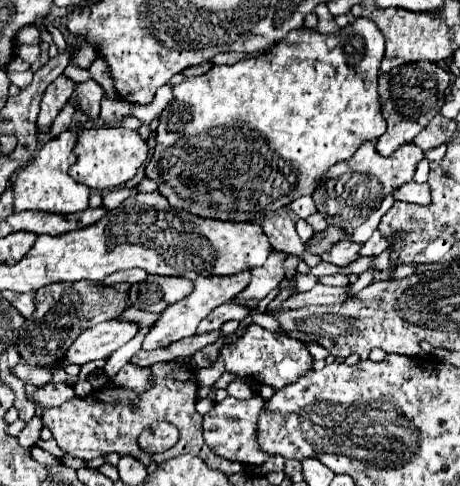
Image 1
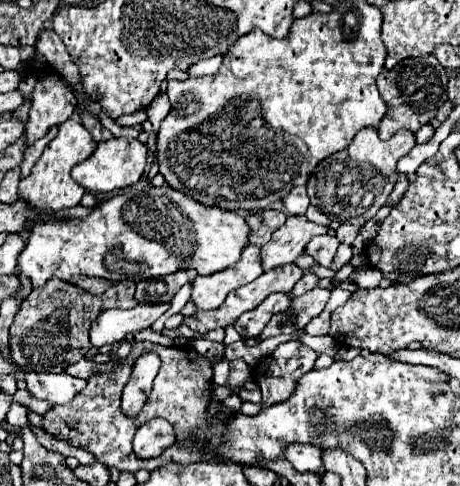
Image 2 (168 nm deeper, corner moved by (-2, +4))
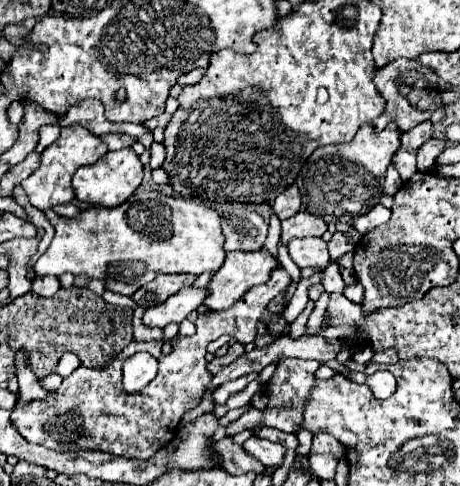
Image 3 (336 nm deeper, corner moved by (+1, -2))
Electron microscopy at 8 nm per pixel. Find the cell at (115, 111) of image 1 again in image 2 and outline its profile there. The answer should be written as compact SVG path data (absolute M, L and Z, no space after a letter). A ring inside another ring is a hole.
M140 109L140 111L136 111L136 113L130 113L130 115L124 115L124 117L118 117L116 123L118 123L118 125L124 125L124 127L136 127L136 125L142 125L146 119L148 119L146 111Z

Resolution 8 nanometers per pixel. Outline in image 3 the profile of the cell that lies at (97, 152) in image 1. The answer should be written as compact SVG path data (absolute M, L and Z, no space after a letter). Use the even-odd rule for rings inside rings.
M127 147L121 151L107 151L97 163L79 167L73 175L73 191L75 197L83 203L99 207L117 207L119 203L131 197L131 193L141 185L141 181L143 181L143 165L139 161L139 155Z

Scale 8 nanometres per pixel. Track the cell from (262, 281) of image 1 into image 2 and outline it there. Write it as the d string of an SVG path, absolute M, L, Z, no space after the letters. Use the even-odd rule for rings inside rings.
M290 215L286 223L276 229L272 239L262 247L262 267L270 271L274 267L294 263L298 255L302 255L306 243L314 235L328 233L326 225L318 225L308 221L304 215Z

